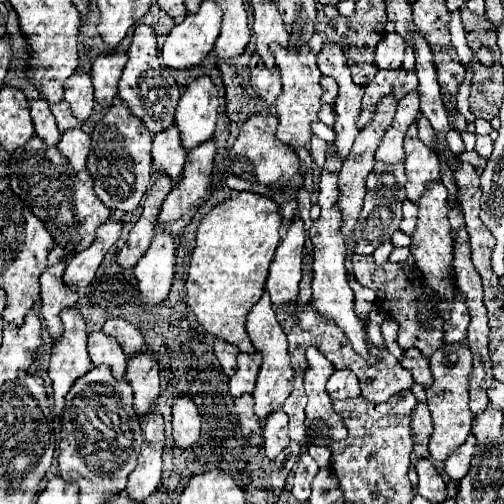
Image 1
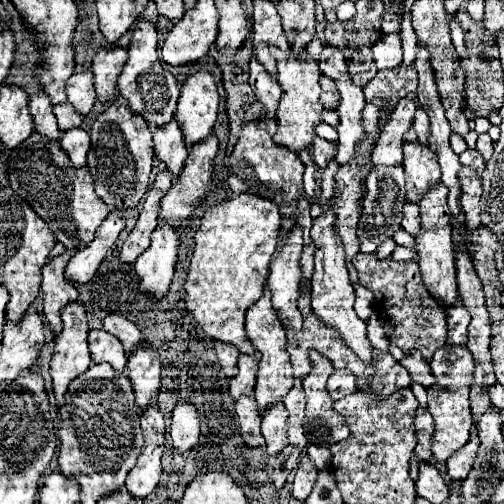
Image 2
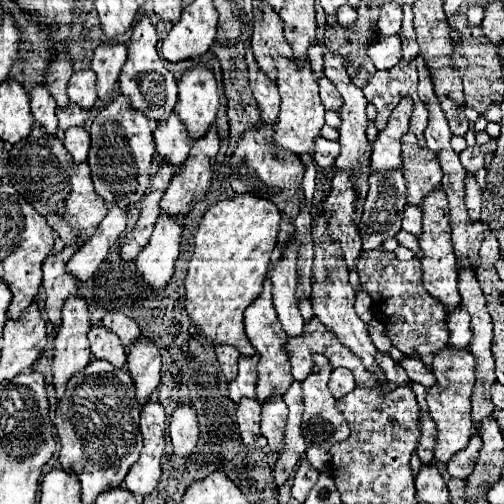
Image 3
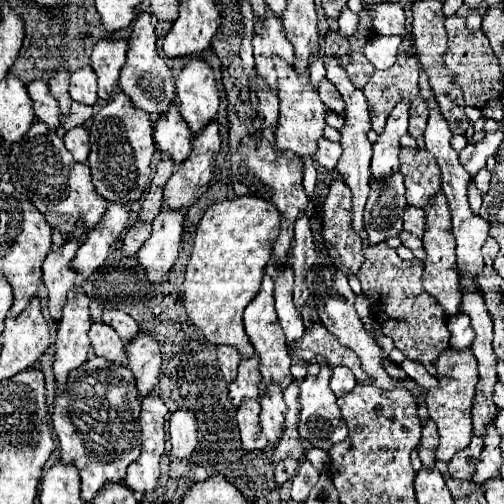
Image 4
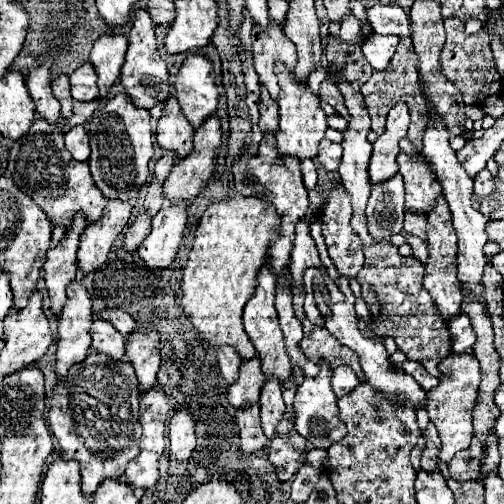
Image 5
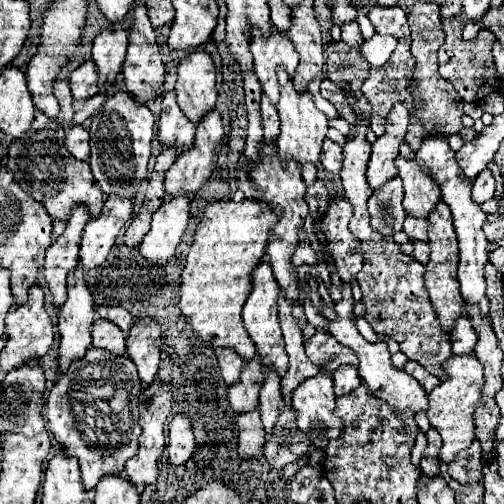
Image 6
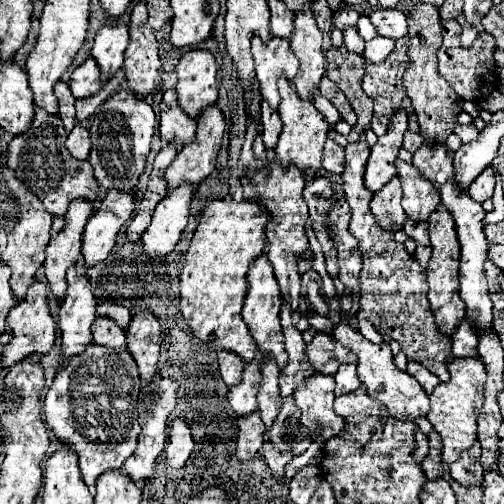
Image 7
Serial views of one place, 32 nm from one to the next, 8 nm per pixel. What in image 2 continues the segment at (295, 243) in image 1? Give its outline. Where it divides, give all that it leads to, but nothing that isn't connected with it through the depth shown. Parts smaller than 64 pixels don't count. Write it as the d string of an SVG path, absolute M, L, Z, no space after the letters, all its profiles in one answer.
M294 226L282 246L276 252L274 262L270 264L268 274L268 288L272 292L272 304L278 310L278 316L286 328L300 328L302 314L296 306L296 300L300 296L300 254L302 254L302 228Z

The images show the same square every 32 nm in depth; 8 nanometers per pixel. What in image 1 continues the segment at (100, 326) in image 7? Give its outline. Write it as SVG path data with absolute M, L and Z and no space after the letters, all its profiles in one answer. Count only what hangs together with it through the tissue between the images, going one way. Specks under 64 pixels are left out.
M94 332L88 336L88 354L94 366L106 364L110 366L112 376L116 376L116 380L124 378L128 358L124 356L124 352L120 352L120 346L116 346L116 340L112 340L110 336L104 336L102 332Z

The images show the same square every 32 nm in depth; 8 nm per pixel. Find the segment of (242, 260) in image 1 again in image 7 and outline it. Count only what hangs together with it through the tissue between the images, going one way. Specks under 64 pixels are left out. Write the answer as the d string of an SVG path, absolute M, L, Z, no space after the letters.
M208 202L180 274L180 310L192 332L210 348L232 350L246 362L254 360L256 342L244 324L240 310L248 292L248 268L264 252L266 226L270 220L272 216L258 202Z

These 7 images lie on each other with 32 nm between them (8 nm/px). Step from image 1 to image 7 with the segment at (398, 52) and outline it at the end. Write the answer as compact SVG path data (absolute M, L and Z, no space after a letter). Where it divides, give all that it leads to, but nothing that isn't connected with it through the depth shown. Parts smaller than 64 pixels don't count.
M376 36L370 42L366 42L364 48L364 56L372 62L372 64L380 64L388 58L388 54L394 50L394 40L392 38L384 38L384 36Z

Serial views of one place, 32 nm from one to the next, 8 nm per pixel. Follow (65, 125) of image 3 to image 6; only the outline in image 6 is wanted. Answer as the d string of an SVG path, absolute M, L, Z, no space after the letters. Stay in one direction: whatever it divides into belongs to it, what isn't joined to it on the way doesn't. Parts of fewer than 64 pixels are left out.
M98 94L96 98L92 98L92 100L76 100L74 102L74 118L72 118L72 124L82 124L84 120L88 120L92 114L94 114L94 110L96 108L100 108L104 102L106 102L106 98L108 96L104 96L104 94Z

